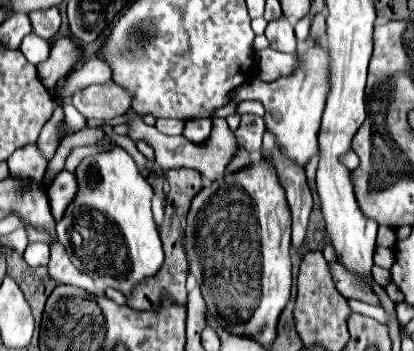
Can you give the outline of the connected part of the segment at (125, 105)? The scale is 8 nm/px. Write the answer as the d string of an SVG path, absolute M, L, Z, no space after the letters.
M109 81L103 85L89 85L81 93L77 91L71 103L85 119L109 123L111 119L121 117L131 109L133 95L129 97L129 93L121 85Z

